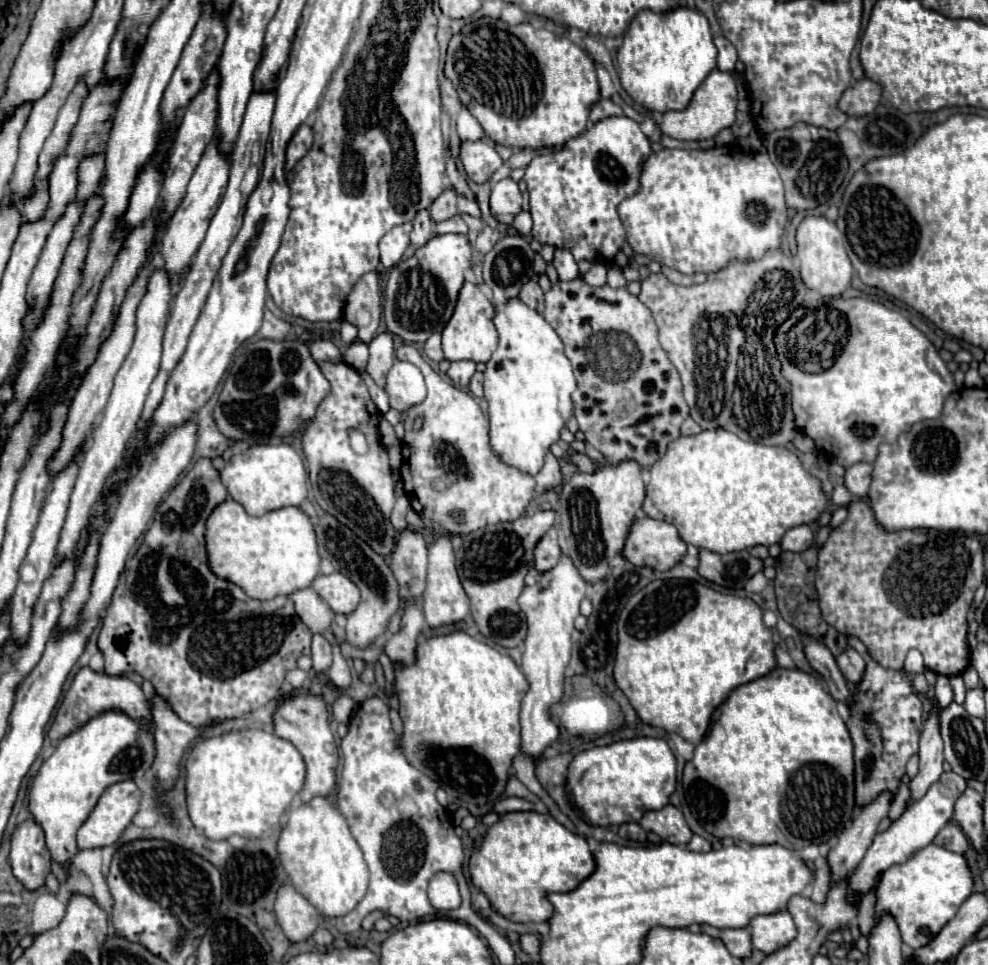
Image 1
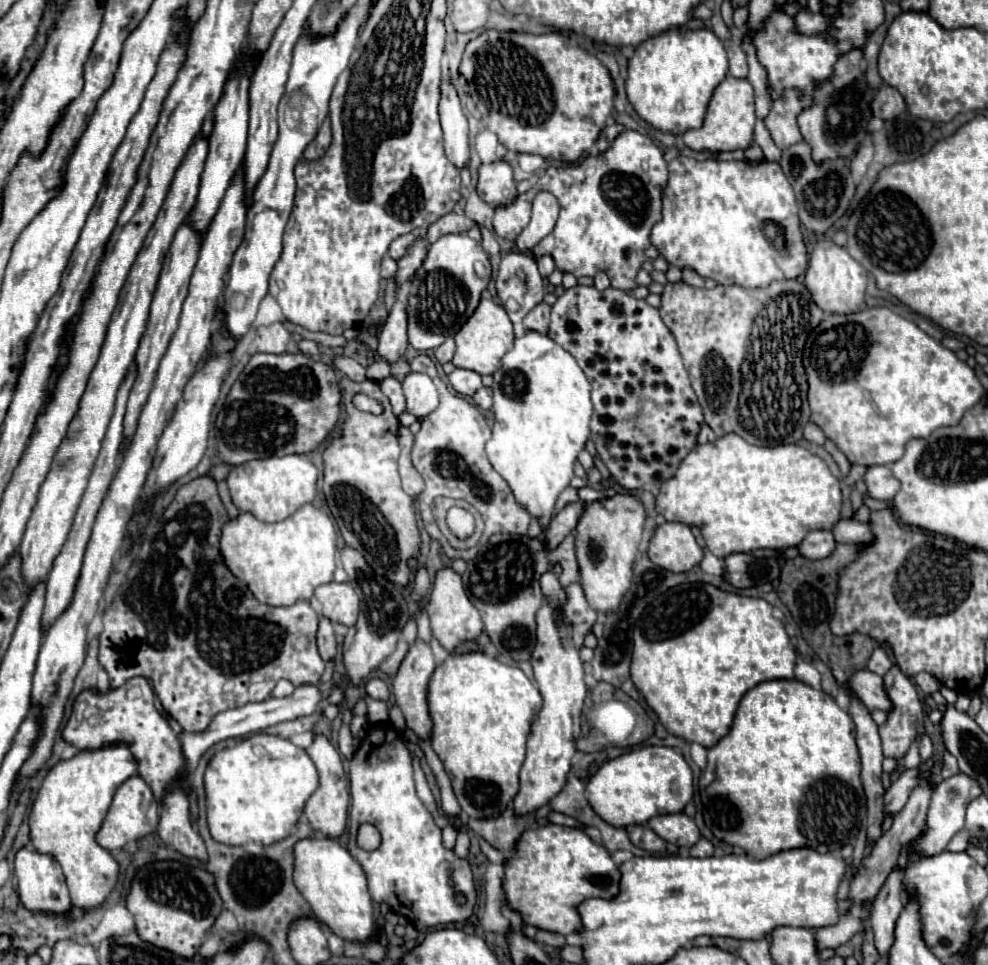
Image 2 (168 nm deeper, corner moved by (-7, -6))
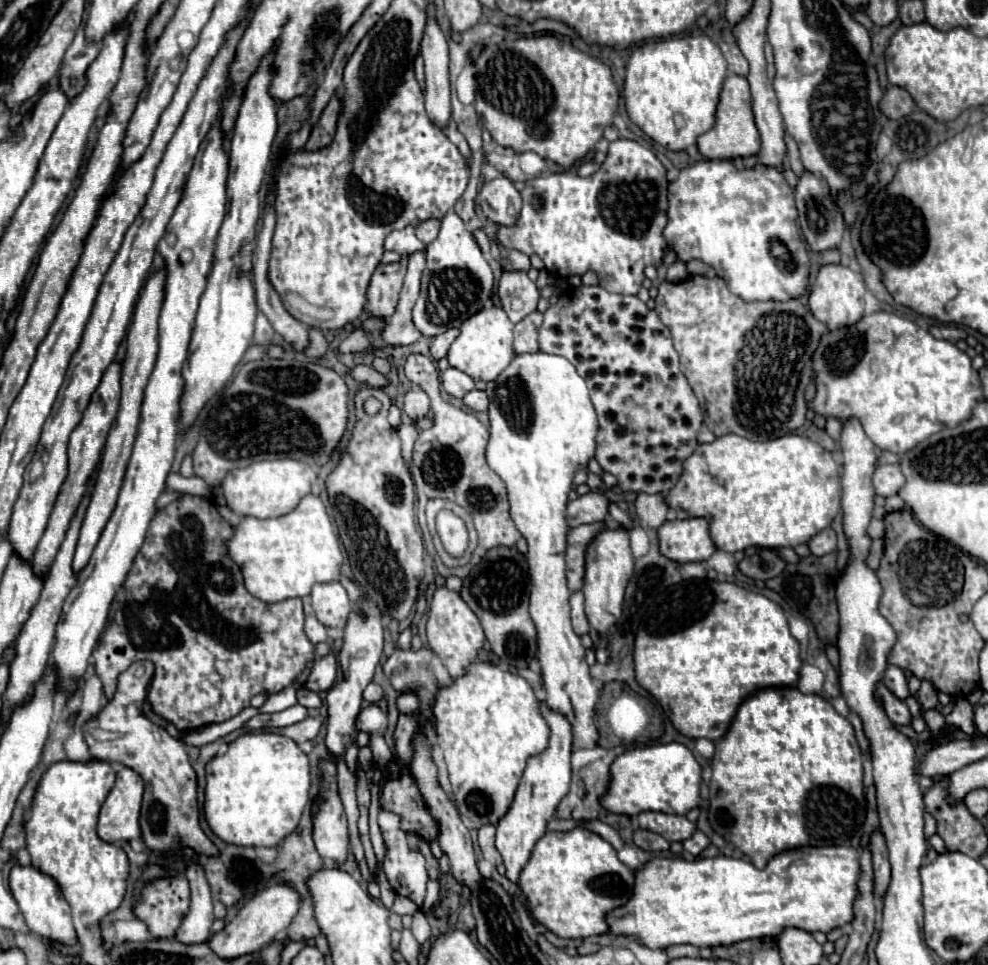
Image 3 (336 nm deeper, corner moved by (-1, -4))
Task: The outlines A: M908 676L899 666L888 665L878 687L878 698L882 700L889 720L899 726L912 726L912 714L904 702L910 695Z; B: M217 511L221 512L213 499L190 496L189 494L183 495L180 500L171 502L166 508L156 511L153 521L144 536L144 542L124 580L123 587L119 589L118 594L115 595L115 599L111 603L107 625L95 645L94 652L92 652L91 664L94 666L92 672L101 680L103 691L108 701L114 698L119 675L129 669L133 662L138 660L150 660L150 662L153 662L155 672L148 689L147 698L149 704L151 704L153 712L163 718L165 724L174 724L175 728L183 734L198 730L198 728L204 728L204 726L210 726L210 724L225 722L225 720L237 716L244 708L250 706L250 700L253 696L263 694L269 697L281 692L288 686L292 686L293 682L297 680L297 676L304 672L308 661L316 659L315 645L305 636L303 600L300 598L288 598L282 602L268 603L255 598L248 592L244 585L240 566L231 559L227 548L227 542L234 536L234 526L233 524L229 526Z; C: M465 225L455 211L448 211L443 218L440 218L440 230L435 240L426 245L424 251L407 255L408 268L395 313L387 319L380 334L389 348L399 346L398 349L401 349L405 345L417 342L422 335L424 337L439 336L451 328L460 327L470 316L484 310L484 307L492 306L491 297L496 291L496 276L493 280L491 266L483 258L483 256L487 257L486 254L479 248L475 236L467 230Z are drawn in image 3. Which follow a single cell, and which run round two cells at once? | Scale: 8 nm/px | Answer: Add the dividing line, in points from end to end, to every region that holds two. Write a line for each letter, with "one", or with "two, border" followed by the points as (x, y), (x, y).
A: two, border (881, 683), (892, 692), (903, 701)
B: one
C: two, border (424, 250), (425, 267), (421, 274), (419, 292), (411, 313), (412, 322), (422, 334)

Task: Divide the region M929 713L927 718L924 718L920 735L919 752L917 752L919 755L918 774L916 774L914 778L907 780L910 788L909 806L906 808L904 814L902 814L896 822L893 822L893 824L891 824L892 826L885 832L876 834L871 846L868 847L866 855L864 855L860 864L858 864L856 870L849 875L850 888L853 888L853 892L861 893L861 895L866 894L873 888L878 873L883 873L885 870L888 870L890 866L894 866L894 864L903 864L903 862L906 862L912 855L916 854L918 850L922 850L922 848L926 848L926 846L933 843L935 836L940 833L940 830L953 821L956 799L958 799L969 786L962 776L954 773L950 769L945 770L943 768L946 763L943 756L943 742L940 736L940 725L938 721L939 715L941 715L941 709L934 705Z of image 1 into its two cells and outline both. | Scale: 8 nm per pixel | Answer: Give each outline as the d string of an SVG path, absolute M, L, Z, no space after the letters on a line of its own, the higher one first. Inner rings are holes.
M934 705L931 712L924 718L920 741L919 741L919 770L914 778L908 779L910 790L910 802L912 805L916 800L920 800L930 785L936 782L946 770L943 768L945 758L943 756L943 742L940 736L939 715L941 709Z
M950 769L946 770L936 782L930 785L930 789L920 800L916 800L906 808L904 814L893 822L892 826L885 832L877 833L866 855L856 870L849 875L850 888L853 888L853 892L866 894L873 888L878 873L883 873L894 864L903 864L918 850L933 843L940 830L953 821L956 799L969 786L966 782L962 776Z

